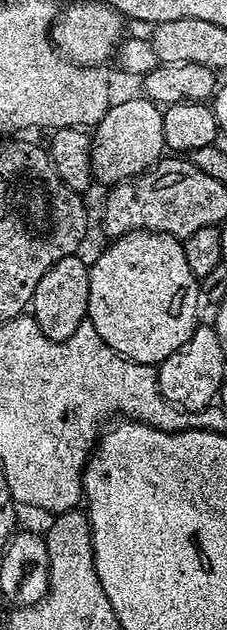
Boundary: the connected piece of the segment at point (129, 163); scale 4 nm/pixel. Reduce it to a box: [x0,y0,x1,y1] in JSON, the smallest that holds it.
[90,96,166,188]

